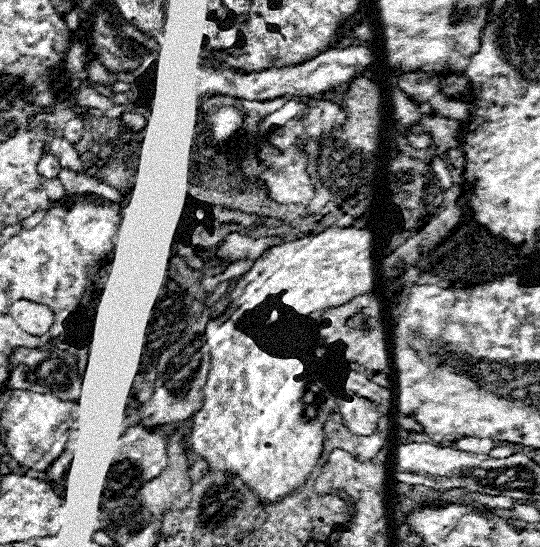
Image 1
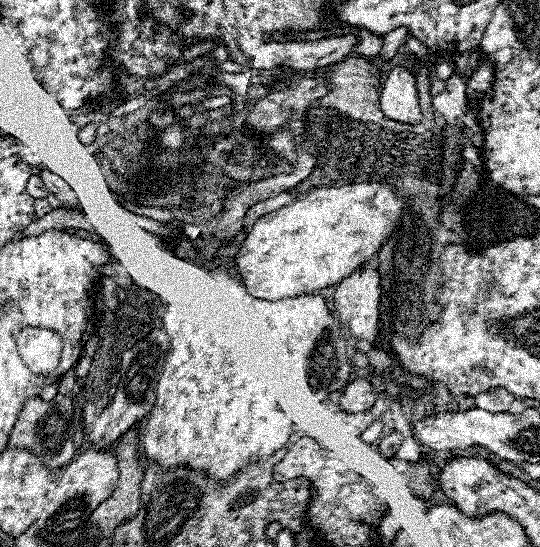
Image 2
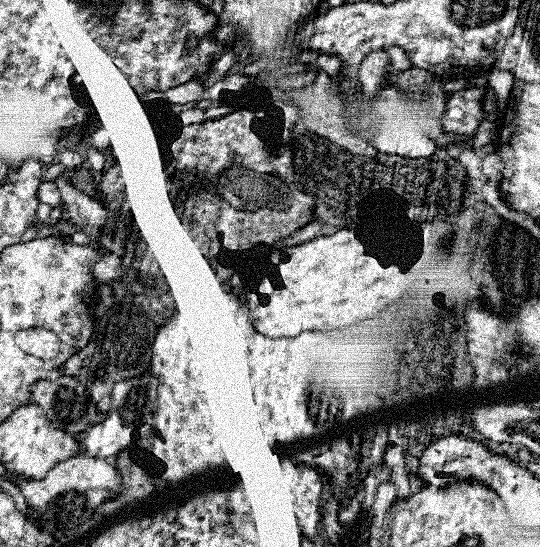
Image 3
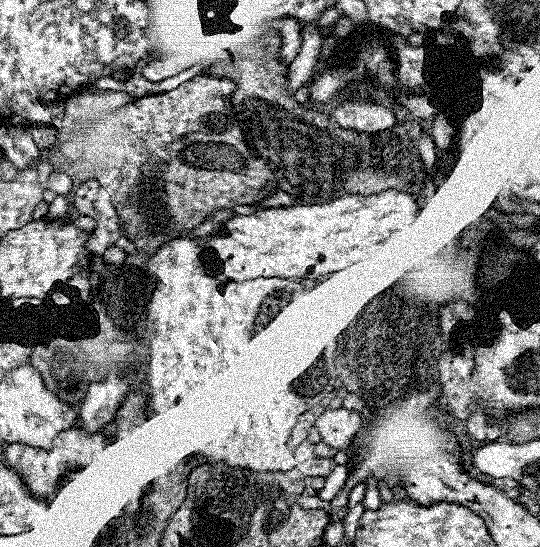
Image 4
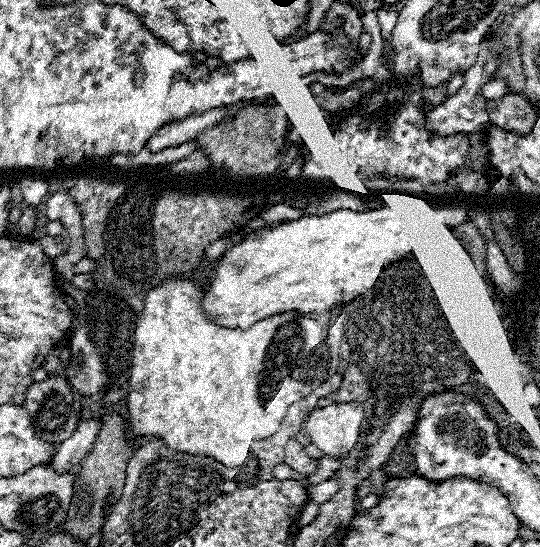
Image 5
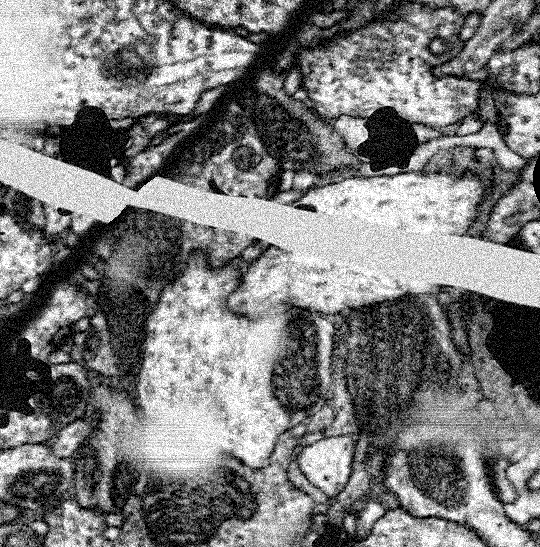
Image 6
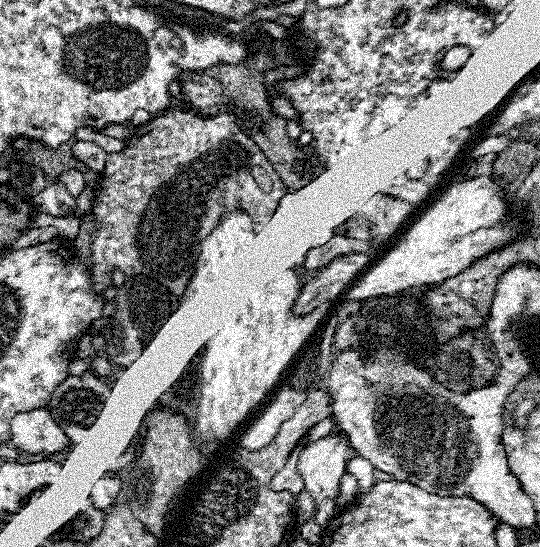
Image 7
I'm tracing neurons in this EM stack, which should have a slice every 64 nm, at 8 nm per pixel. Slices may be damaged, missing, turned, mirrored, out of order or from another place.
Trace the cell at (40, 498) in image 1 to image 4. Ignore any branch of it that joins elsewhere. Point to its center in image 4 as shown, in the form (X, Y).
(4, 506)

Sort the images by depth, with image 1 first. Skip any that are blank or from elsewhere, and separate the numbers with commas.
1, 2, 3, 4, 5, 6, 7

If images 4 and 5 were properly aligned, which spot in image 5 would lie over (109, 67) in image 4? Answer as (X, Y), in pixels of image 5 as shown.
(115, 129)

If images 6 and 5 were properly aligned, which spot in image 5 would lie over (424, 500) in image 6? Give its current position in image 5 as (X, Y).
(446, 456)

